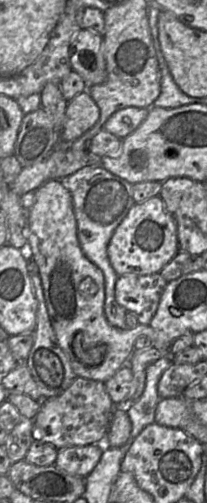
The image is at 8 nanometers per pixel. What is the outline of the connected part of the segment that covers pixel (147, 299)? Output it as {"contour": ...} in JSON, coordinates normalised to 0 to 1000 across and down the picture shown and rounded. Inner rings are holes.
{"contour":[[[773,543],[585,547],[556,565],[556,594],[618,620],[652,622],[676,644],[720,646],[807,563]]]}

